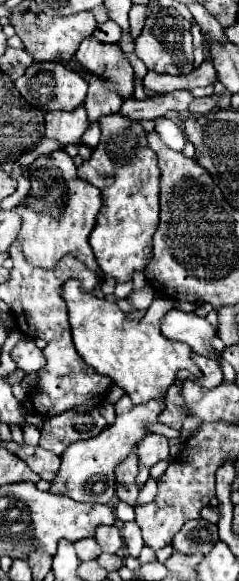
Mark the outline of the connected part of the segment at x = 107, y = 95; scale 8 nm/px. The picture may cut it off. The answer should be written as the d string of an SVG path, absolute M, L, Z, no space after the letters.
M86 75L84 79L90 85L88 97L84 103L84 109L86 109L88 119L90 119L90 129L84 133L82 141L88 147L96 147L100 141L100 117L116 113L120 109L120 105L124 103L124 99L120 95L116 95L114 91L110 91L108 85L100 77Z

